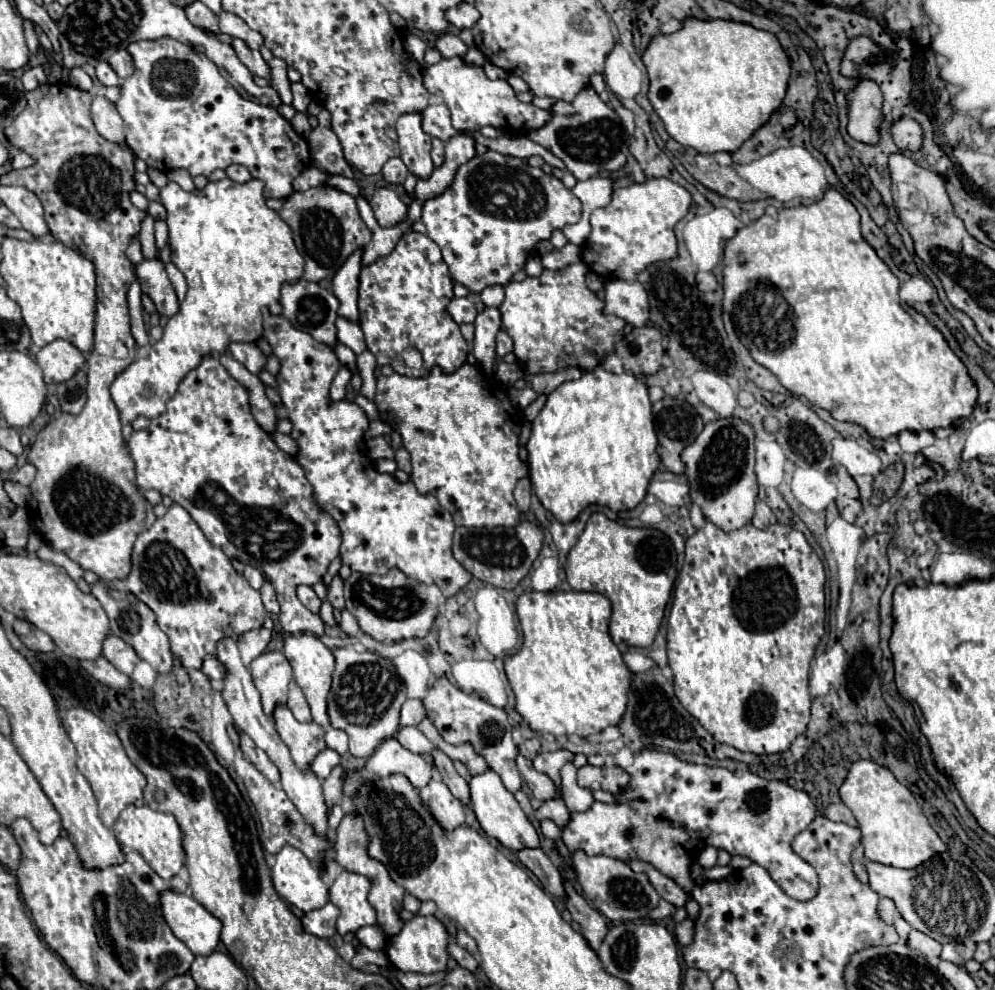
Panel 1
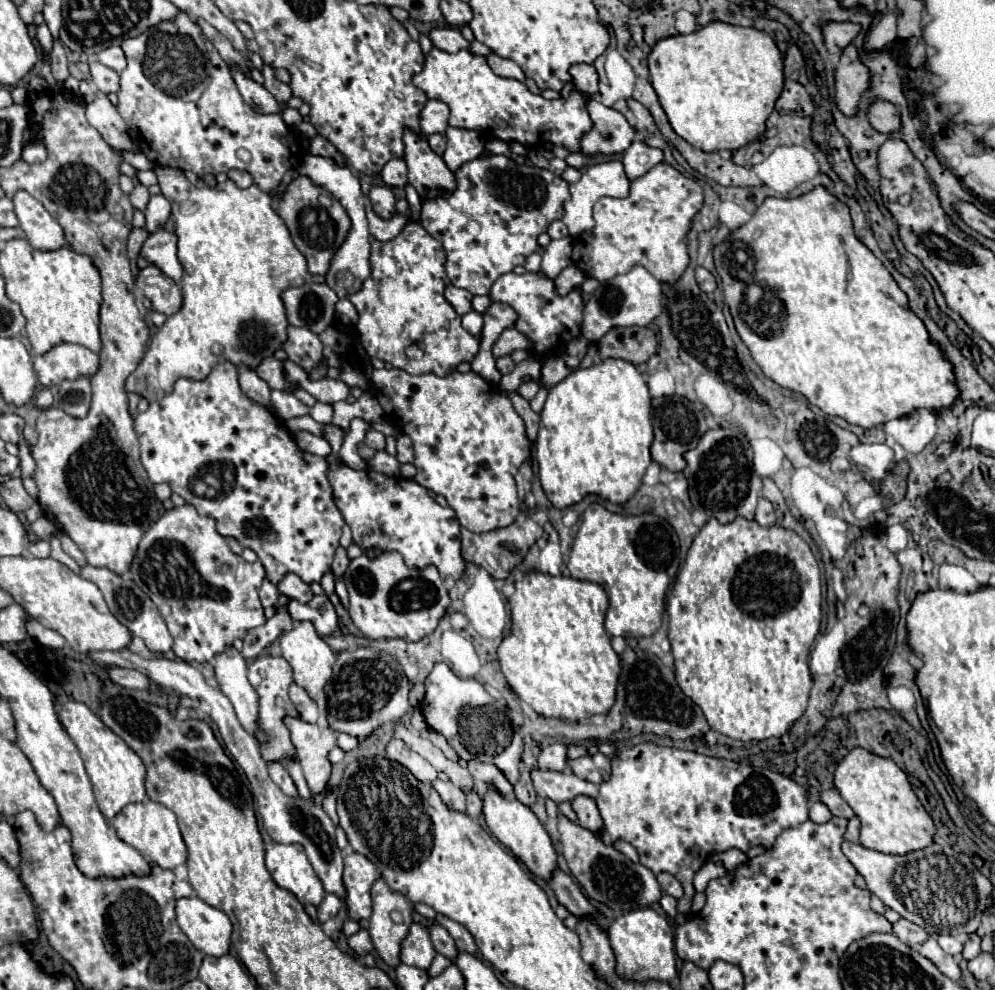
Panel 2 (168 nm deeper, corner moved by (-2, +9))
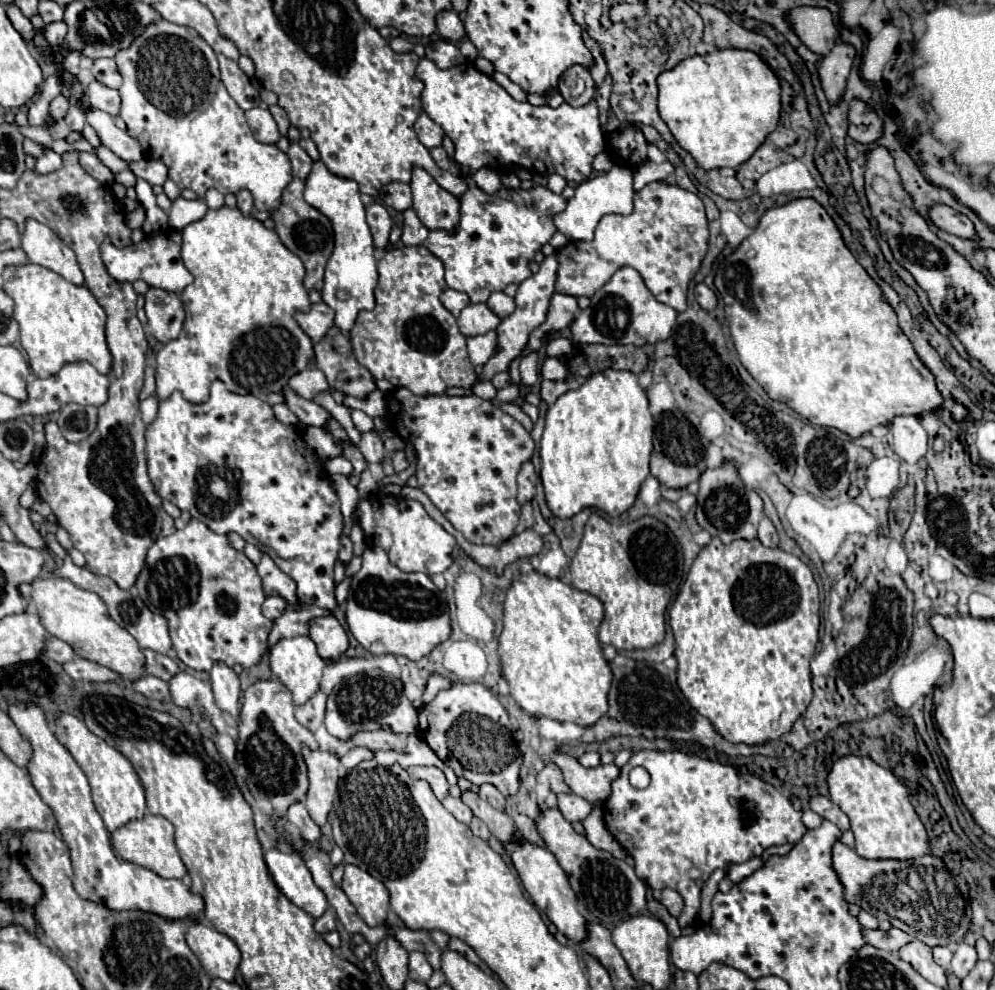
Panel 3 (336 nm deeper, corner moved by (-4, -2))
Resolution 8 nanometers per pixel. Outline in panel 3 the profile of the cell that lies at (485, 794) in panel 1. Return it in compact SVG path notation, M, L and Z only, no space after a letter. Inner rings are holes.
M525 839L511 841L507 845L507 851L511 853L511 861L513 861L531 901L547 915L547 919L557 927L557 931L563 933L569 941L573 941L573 943L585 941L587 939L587 919L577 911L577 897L575 897L573 889L569 887L569 881L565 877L563 869L559 867L557 859L545 847L537 847Z

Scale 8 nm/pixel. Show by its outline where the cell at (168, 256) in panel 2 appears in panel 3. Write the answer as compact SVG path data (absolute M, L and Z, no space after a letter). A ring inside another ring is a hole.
M167 229L157 235L147 235L141 243L133 243L125 249L116 248L106 238L101 245L101 261L107 273L119 283L133 283L143 279L149 287L157 287L163 291L171 291L179 295L189 283L193 283L193 275L185 269L181 259L181 231Z

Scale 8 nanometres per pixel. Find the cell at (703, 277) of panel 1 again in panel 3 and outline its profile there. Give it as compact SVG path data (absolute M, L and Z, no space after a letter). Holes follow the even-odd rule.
M699 283L699 285L695 287L695 299L697 299L697 303L699 303L701 307L705 307L705 311L713 311L715 305L717 305L715 293L713 293L705 283Z

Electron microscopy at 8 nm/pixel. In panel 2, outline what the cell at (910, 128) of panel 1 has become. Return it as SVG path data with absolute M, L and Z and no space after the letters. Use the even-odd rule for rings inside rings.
M877 100L869 108L869 122L877 132L887 132L887 134L897 132L901 128L899 108L895 108L895 104L891 104L891 102Z

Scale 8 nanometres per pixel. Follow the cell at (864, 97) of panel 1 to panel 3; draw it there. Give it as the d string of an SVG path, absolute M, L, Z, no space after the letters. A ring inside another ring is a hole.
M837 41L835 47L829 51L829 55L819 57L817 71L829 103L837 103L841 99L849 71L851 71L853 57L855 57L853 45L843 41Z

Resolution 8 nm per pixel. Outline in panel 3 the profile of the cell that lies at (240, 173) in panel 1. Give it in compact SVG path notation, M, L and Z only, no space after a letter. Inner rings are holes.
M239 191L237 193L237 209L243 213L243 215L251 215L253 213L253 195L249 191Z

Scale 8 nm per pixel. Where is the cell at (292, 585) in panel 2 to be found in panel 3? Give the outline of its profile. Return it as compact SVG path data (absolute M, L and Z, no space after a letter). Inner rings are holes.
M263 553L259 565L257 565L257 573L263 581L263 589L265 595L281 595L283 599L287 599L287 603L297 603L297 595L295 595L295 583L289 575L285 575L269 555Z

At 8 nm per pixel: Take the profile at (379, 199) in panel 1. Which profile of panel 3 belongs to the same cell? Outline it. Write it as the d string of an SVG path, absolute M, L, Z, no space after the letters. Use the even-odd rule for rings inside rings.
M371 203L367 207L367 223L373 235L373 243L377 249L387 249L389 245L389 231L391 231L391 217L387 213L387 209L381 203Z

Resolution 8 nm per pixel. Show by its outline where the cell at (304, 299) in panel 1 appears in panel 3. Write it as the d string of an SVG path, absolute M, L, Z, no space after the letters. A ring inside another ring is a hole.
M325 303L311 305L309 313L295 315L299 327L311 337L313 343L317 343L327 333L327 329L333 325L333 317L335 317L335 311L331 307L327 307Z

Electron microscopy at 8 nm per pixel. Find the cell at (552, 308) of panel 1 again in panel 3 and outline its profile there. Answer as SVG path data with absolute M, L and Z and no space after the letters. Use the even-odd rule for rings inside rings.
M495 291L495 293L487 299L487 307L489 307L497 317L505 319L505 317L509 317L509 315L515 311L515 301L513 301L509 295L505 295L503 291Z

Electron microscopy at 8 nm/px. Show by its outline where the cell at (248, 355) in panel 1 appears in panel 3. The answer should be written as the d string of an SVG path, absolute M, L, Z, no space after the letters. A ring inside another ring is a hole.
M283 391L283 395L285 395L285 405L297 415L301 425L305 427L313 425L313 427L327 429L327 421L331 419L331 415L323 407L299 397L295 391Z

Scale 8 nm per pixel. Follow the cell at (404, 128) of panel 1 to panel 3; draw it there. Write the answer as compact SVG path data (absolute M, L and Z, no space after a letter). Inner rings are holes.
M423 169L413 171L411 191L413 209L423 225L427 229L443 229L453 233L459 223L459 199L441 189Z

